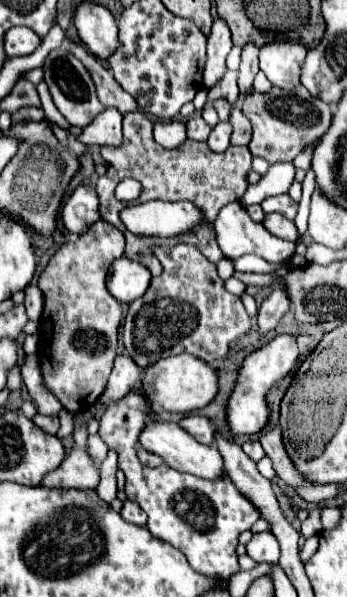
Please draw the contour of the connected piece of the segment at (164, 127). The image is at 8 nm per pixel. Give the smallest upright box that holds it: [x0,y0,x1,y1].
[154,119,188,149]

